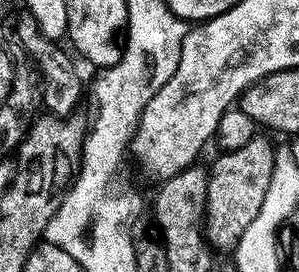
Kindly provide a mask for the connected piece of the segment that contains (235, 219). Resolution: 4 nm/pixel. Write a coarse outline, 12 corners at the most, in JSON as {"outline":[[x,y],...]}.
{"outline":[[276,142],[209,165],[205,232],[234,250],[269,191]]}

